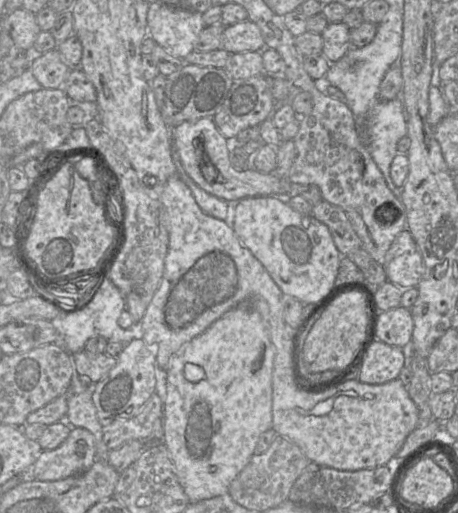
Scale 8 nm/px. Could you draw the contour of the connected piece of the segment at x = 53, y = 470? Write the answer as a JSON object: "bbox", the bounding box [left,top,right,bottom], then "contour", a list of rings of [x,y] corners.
{"bbox":[31,427,96,481],"contour":[[[75,427],[54,450],[39,452],[31,475],[39,481],[57,481],[82,474],[96,461],[95,440],[90,431]]]}

